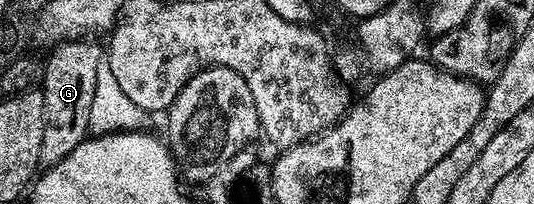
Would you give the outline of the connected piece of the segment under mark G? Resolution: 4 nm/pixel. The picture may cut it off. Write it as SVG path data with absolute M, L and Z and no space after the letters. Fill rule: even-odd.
M89 37L59 42L53 47L50 58L45 59L46 75L40 84L44 96L44 141L40 144L40 163L43 167L55 166L72 148L86 141L90 125L88 112L92 108L92 92L96 88L96 68L103 61L104 50Z

